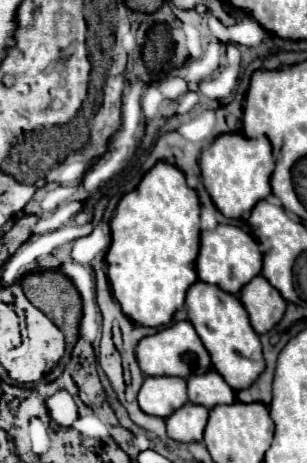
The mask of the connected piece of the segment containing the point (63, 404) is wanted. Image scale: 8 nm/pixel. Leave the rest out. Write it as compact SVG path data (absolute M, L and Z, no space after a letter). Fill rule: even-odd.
M60 391L56 395L52 395L48 401L48 411L52 415L52 419L60 425L66 425L70 427L72 421L78 417L78 411L76 411L76 403L72 401L72 397L66 393L66 391Z

